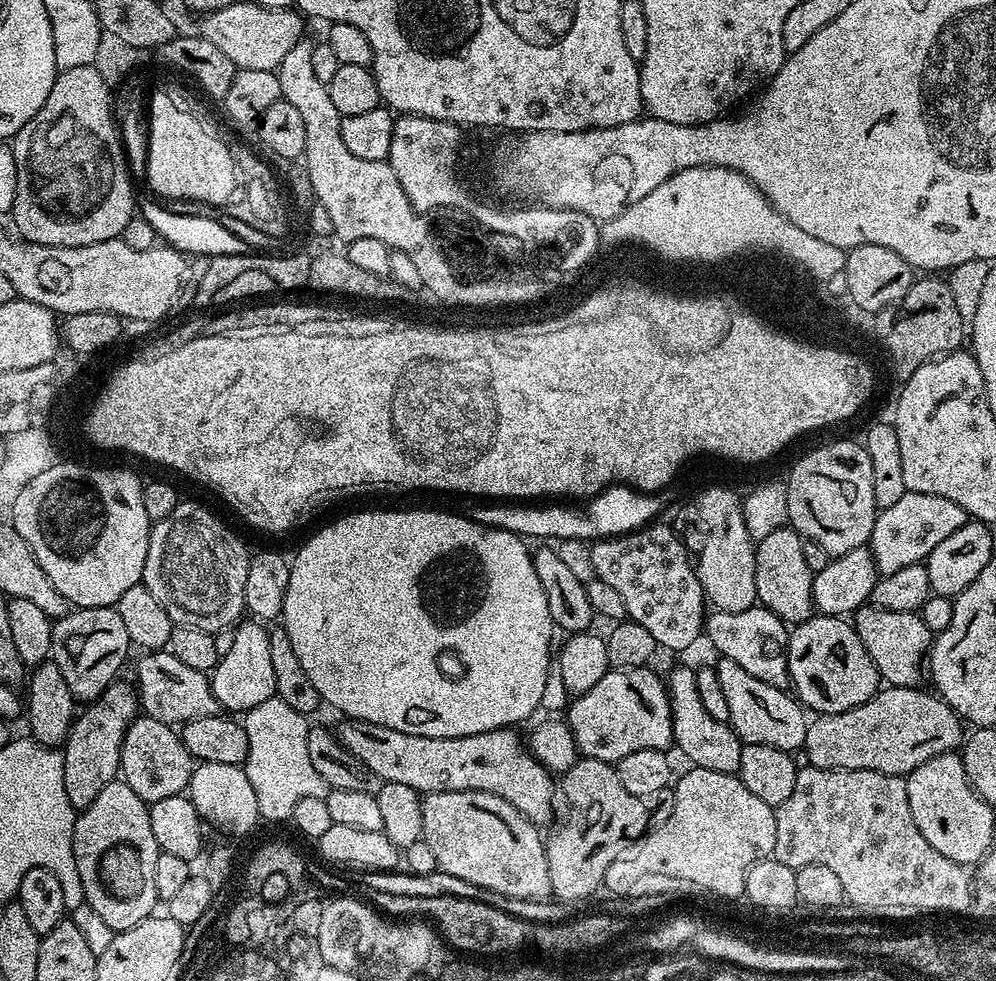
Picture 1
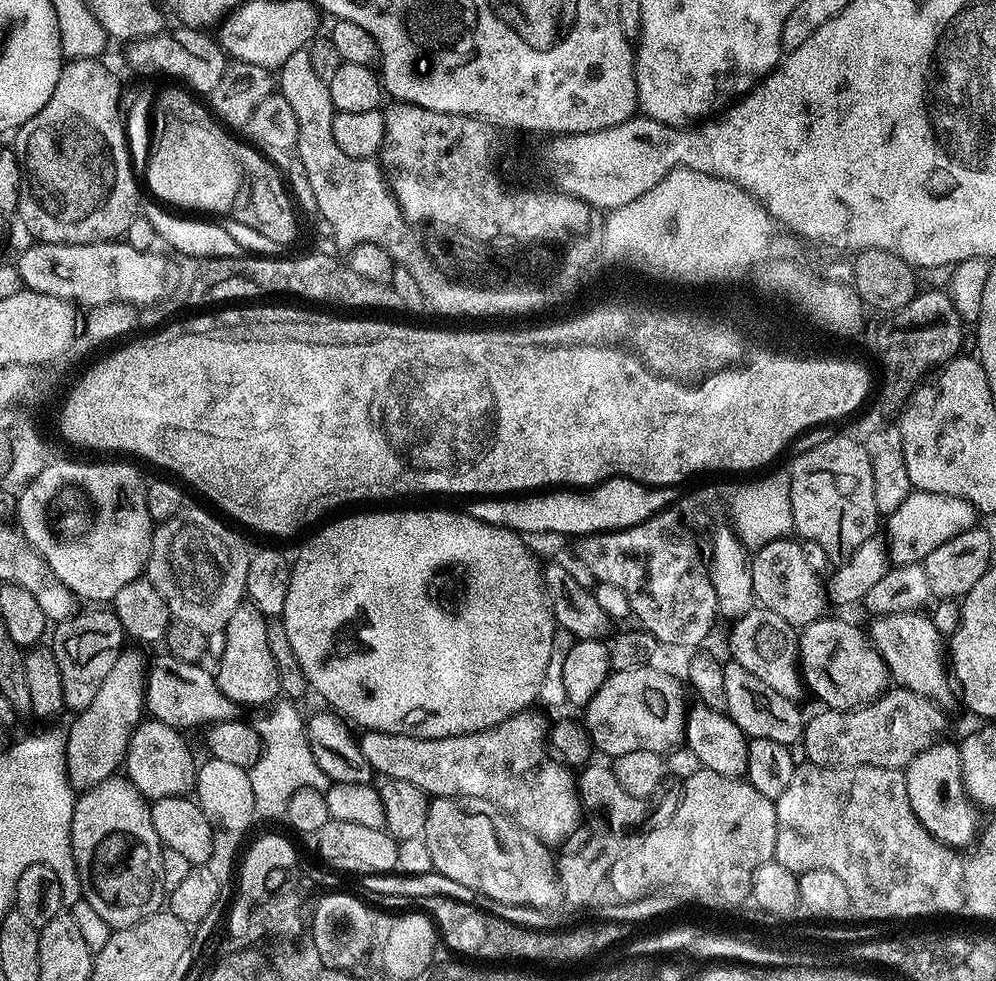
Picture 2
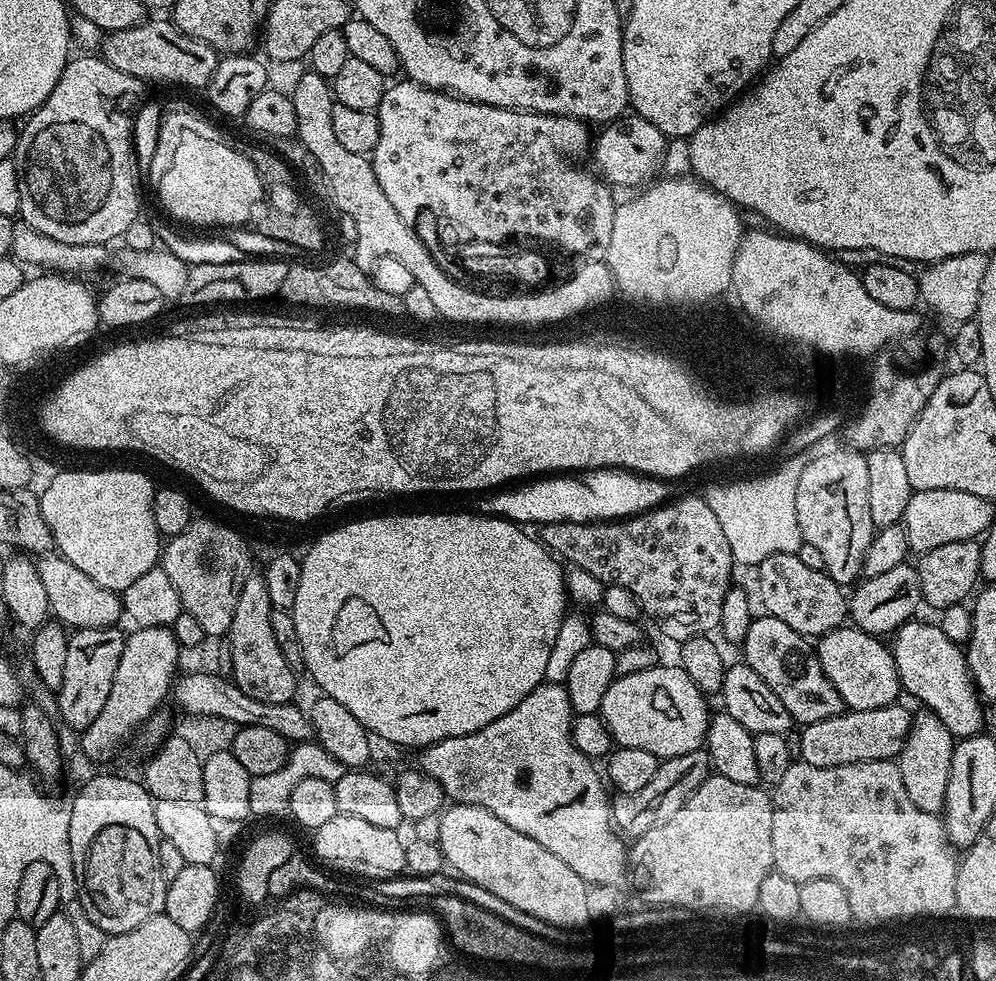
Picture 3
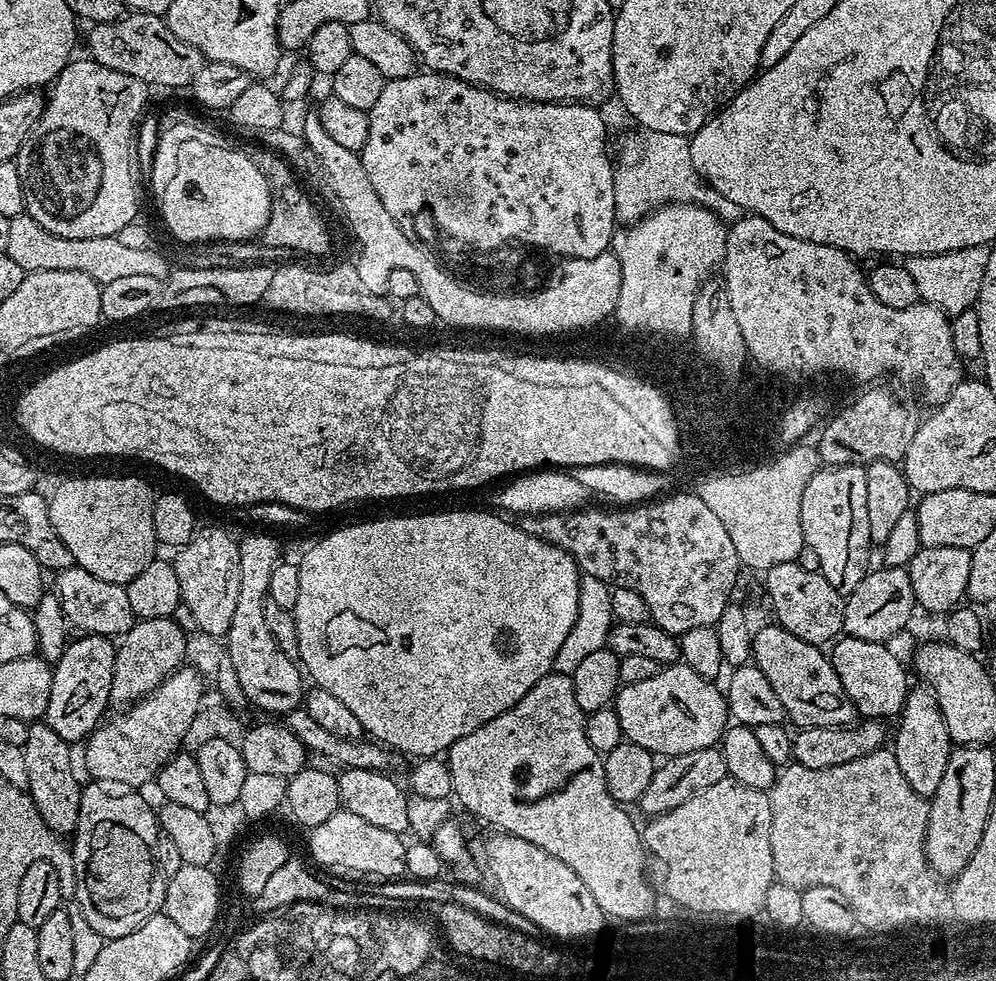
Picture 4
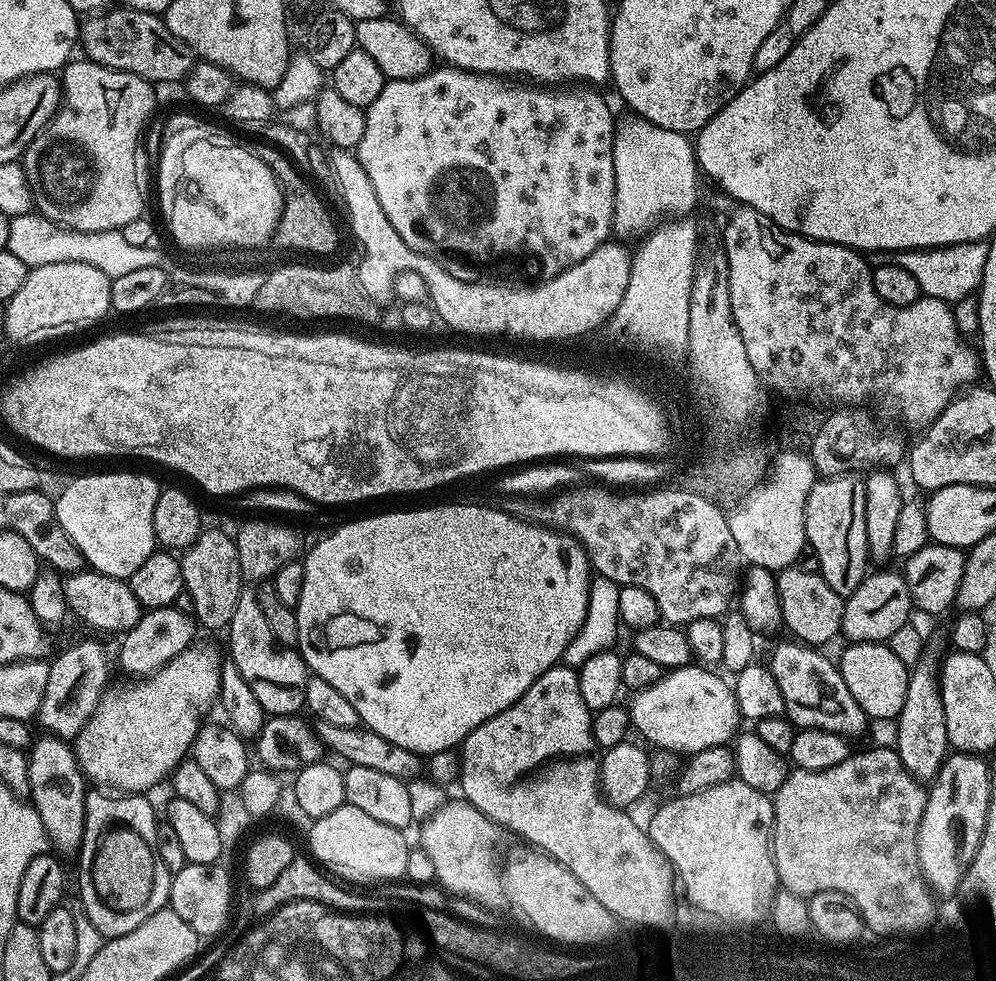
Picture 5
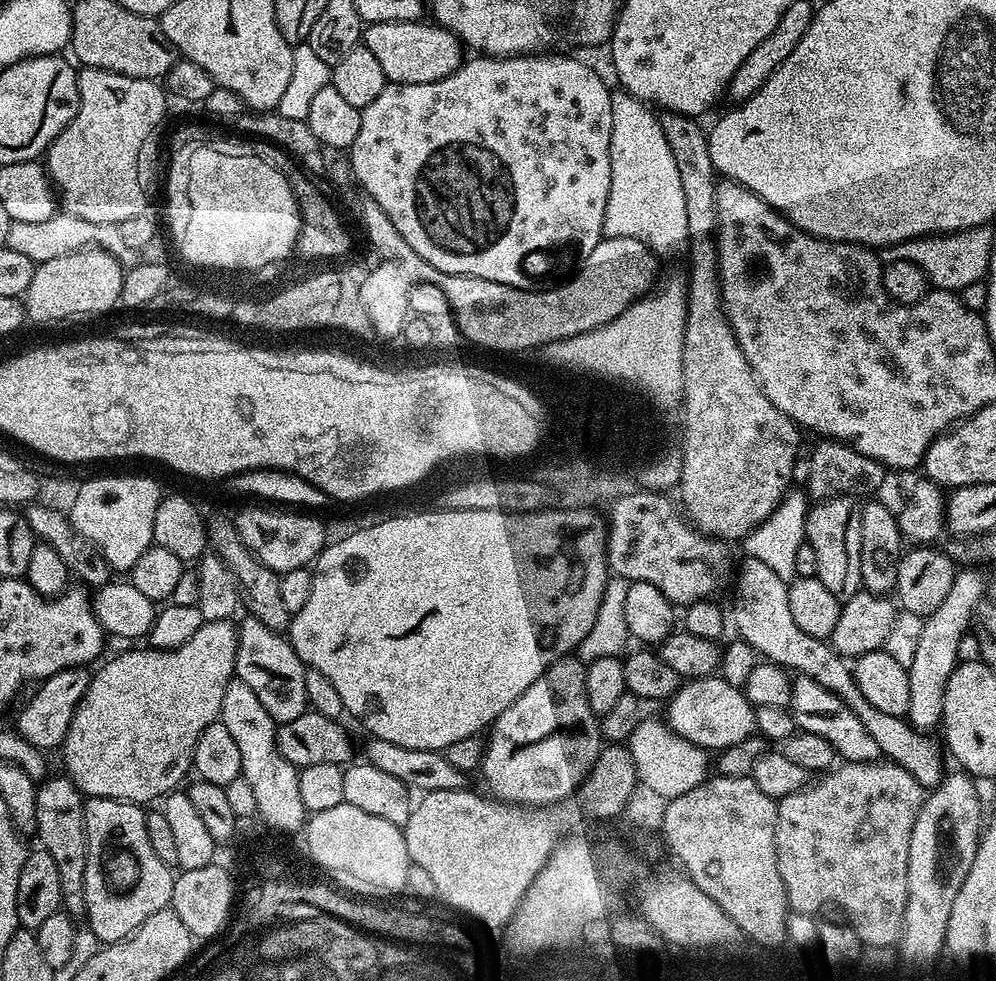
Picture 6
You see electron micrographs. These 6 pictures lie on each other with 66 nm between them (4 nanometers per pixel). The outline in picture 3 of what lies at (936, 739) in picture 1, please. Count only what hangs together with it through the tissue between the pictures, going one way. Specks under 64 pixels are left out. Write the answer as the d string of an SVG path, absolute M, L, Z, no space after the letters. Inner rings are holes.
M897 702L878 710L846 710L834 718L822 718L822 722L803 725L799 729L799 759L810 766L823 768L871 760L896 760L904 748L913 717L913 713L907 712L902 705L903 703Z

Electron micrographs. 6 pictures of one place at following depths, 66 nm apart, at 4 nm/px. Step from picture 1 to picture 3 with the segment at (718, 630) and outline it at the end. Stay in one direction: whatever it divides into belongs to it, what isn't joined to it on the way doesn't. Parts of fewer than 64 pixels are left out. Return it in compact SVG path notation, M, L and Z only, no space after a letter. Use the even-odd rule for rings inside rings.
M767 614L757 615L753 619L750 630L746 630L742 651L744 651L743 663L748 664L750 670L754 670L754 674L758 674L758 678L762 678L762 682L766 682L766 686L770 686L770 690L774 690L774 694L778 694L782 706L786 706L786 710L790 710L793 721L797 725L822 722L822 718L834 718L846 711L838 690L834 690L830 678L826 678L813 645L805 637L790 630L790 626L786 626L786 622L778 622L778 618Z

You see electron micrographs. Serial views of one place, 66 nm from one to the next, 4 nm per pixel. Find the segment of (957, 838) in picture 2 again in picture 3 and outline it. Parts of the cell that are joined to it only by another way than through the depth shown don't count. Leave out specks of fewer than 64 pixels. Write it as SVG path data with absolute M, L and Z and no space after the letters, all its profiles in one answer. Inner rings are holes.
M931 710L917 711L912 717L912 725L908 737L901 750L898 763L902 782L906 786L906 794L910 794L910 802L918 806L918 810L939 813L946 798L946 782L950 782L950 762L954 738L946 726L942 726L942 718Z

